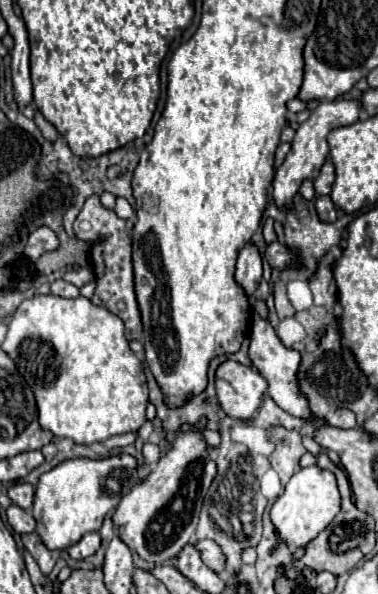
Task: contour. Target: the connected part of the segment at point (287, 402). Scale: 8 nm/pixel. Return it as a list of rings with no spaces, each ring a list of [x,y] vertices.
[[[254,314],[252,320],[252,342],[250,342],[250,360],[254,364],[254,368],[266,378],[268,382],[268,394],[272,396],[272,400],[286,410],[288,414],[302,418],[302,420],[310,420],[312,412],[308,408],[308,400],[300,394],[300,382],[298,382],[298,370],[300,370],[300,354],[296,350],[286,348],[280,338],[276,336],[274,328],[270,326],[268,320],[262,320],[258,314]]]

